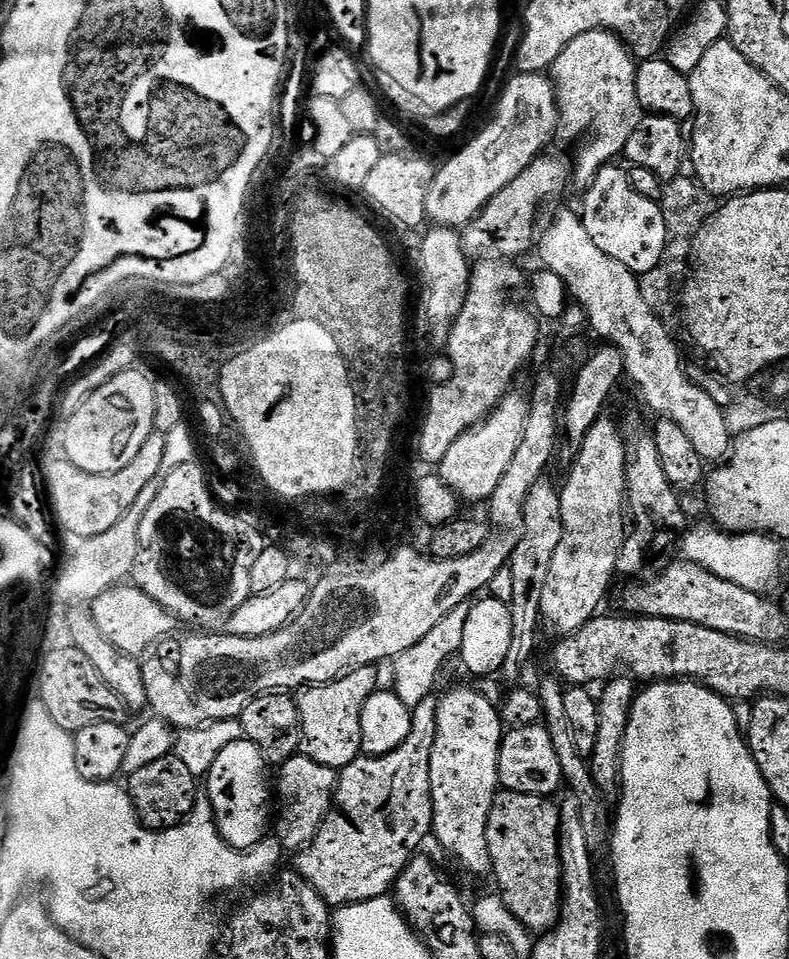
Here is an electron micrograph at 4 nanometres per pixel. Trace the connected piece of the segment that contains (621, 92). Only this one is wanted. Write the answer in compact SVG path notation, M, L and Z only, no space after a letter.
M603 28L578 34L562 54L552 63L550 79L556 89L556 131L555 139L565 140L572 144L575 140L581 140L584 145L574 160L574 180L581 184L581 189L588 189L594 182L594 178L603 168L608 167L623 153L626 142L630 142L630 134L638 126L642 109L636 93L636 69L638 61L627 44L616 35L615 32L606 32Z

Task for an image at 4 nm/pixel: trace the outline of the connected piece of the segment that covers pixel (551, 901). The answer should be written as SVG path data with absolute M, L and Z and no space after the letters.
M497 791L490 806L486 842L492 859L491 875L496 876L499 895L518 922L533 934L549 932L560 920L560 901L564 899L560 865L560 809L547 796Z

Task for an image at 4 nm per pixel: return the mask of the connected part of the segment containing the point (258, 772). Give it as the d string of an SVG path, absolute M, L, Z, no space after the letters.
M245 739L234 742L234 746L226 746L226 750L218 756L218 762L214 762L208 771L206 795L212 807L212 818L221 838L231 848L252 848L269 835L270 817L274 812L274 788L270 776L268 780L268 771L270 765L258 746Z

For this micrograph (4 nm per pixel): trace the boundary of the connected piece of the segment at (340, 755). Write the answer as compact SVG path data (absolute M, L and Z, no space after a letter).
M377 665L353 668L329 684L305 686L295 693L294 699L300 711L300 746L303 755L322 766L337 770L345 768L361 755L362 706L381 685L380 670Z

